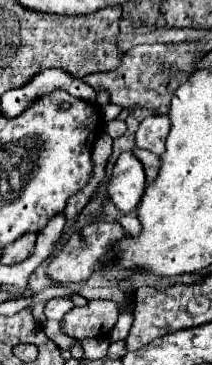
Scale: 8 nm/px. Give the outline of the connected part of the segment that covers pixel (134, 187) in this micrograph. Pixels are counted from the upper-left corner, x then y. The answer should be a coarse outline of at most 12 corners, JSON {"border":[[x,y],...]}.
{"border":[[122,153],[106,183],[122,213],[138,207],[146,187],[142,163]]}

